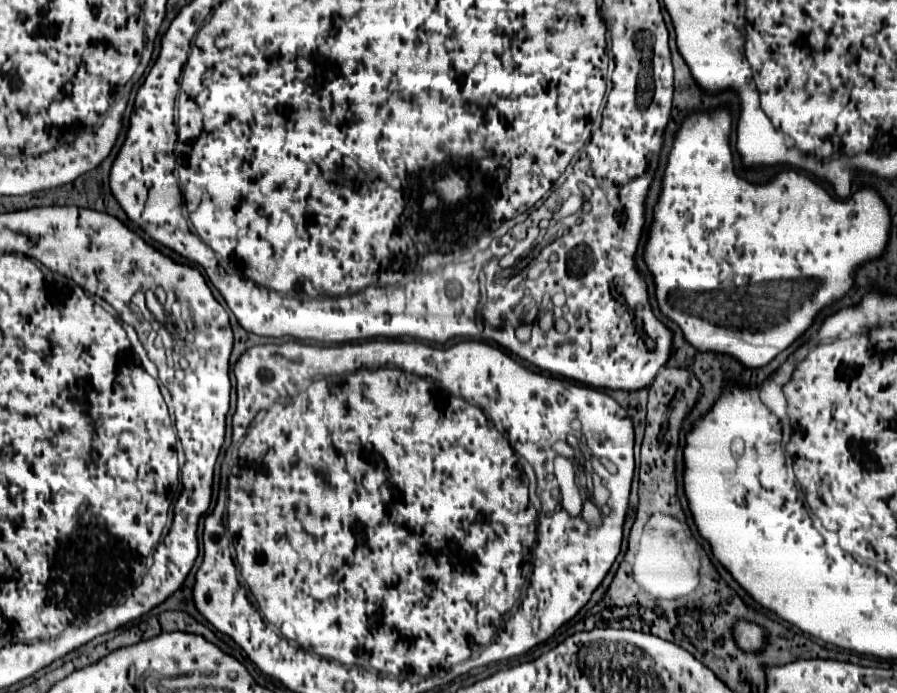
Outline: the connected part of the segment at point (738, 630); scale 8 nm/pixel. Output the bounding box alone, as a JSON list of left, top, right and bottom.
[734,622,764,650]

